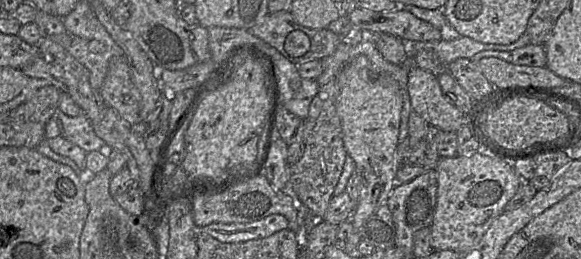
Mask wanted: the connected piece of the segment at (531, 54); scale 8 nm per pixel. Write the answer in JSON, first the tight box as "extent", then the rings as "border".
{"extent":[470,44,547,67],"border":[[[528,44],[512,51],[482,51],[470,60],[478,63],[483,58],[498,58],[514,65],[545,67],[547,58],[543,45]]]}

